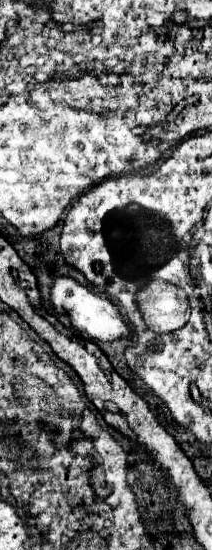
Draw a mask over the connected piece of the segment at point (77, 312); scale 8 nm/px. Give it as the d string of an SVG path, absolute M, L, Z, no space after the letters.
M58 276L52 286L50 286L50 304L56 310L62 310L68 314L70 324L78 330L84 332L86 336L106 342L106 340L116 340L116 338L124 338L128 336L128 324L124 322L124 318L120 316L118 308L104 296L94 294L92 290L88 290L86 286L82 286L80 282L76 282L74 278L66 278L66 276Z

